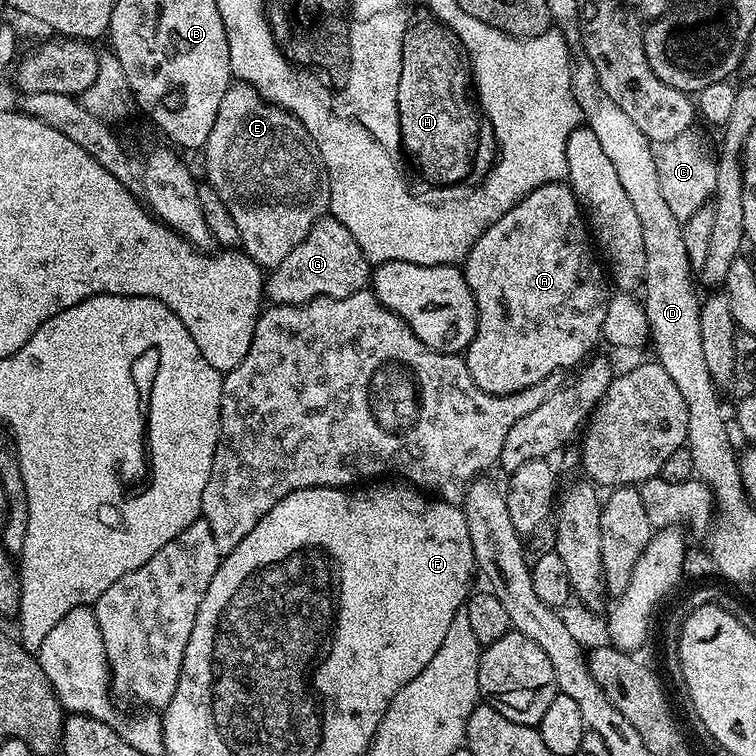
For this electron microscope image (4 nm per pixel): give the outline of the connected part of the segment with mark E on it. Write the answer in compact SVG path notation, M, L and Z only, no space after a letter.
M229 83L226 94L222 98L222 106L218 106L218 118L214 118L214 126L210 129L210 138L203 146L202 155L204 155L204 168L208 171L207 183L211 184L212 189L218 194L218 198L222 198L222 202L226 202L226 210L230 210L230 218L234 218L234 226L238 226L243 251L253 262L259 264L261 269L276 268L278 262L282 262L282 258L286 258L286 254L290 254L290 250L294 250L294 246L298 246L298 242L302 242L302 238L310 232L310 226L316 224L316 221L329 211L332 190L328 187L328 172L324 169L318 146L312 141L310 134L302 124L298 122L296 116L287 112L285 108L281 108L279 104L269 104L255 88L248 84Z

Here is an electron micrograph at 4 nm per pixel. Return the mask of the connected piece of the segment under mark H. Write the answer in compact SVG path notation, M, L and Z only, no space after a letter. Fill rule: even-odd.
M435 18L413 19L405 31L402 42L402 70L398 78L396 109L400 124L399 143L408 151L412 164L432 184L456 184L464 180L474 168L476 139L480 136L481 117L475 103L468 101L470 96L470 65L464 55L460 39L445 24Z

